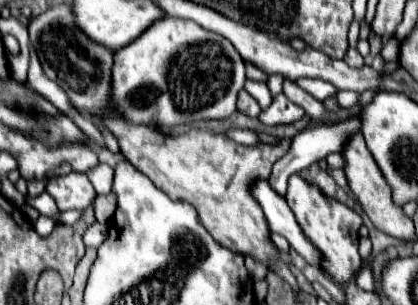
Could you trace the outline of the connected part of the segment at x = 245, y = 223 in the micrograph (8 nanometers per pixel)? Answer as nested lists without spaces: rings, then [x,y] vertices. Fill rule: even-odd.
[[[109,119],[109,127],[121,139],[119,147],[123,155],[161,191],[165,191],[171,199],[189,201],[207,231],[217,239],[217,243],[241,253],[249,255],[269,267],[271,259],[279,259],[279,251],[271,241],[271,231],[267,219],[261,211],[261,205],[251,195],[251,187],[267,179],[277,157],[285,155],[289,149],[289,139],[281,139],[279,143],[263,143],[257,145],[237,145],[223,135],[191,129],[177,137],[165,137],[157,133],[155,127],[127,125],[117,123],[117,119]]]

